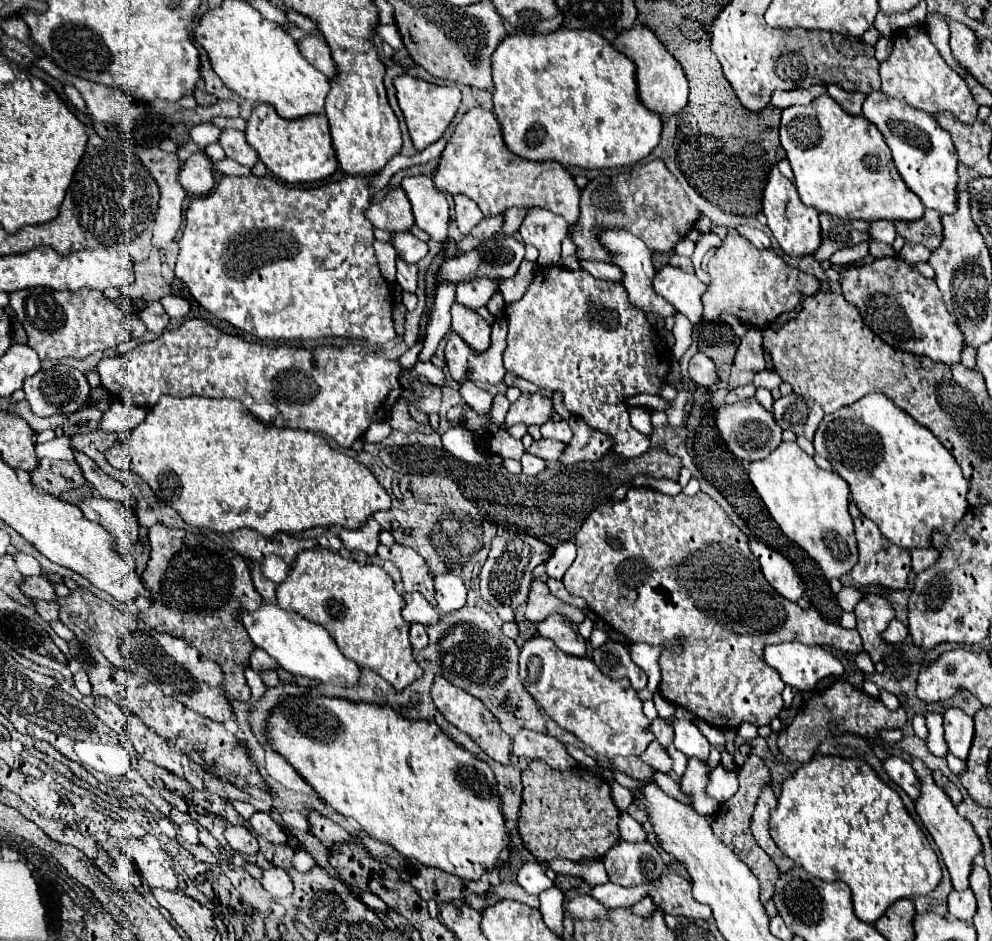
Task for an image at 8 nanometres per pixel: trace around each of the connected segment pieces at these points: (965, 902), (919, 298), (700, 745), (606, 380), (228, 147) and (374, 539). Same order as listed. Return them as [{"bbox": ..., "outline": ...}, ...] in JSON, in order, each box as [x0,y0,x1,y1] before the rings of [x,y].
[{"bbox":[948,889,976,921],"outline":[[[970,889],[952,891],[948,895],[948,911],[950,911],[950,915],[954,915],[962,921],[972,921],[974,913],[976,913],[974,893],[970,893]]]},{"bbox":[840,259,964,363],"outline":[[[886,259],[878,271],[872,269],[872,265],[854,265],[840,269],[840,285],[846,301],[858,307],[864,323],[888,345],[900,351],[930,357],[938,363],[960,363],[964,335],[954,315],[946,311],[936,281],[926,279],[914,265],[904,259]]]},{"bbox":[674,719,710,759],"outline":[[[676,719],[674,721],[674,745],[682,753],[686,753],[688,757],[702,759],[702,757],[708,757],[708,753],[710,753],[708,739],[688,719]]]},{"bbox":[504,265,670,457],"outline":[[[552,265],[552,267],[542,267],[536,271],[534,275],[534,281],[530,283],[528,291],[524,293],[524,297],[516,303],[512,303],[508,309],[506,309],[506,319],[508,319],[508,347],[504,351],[504,369],[508,373],[514,373],[516,377],[522,377],[542,389],[550,389],[550,391],[562,391],[564,393],[564,403],[568,407],[570,413],[574,415],[580,415],[586,419],[588,425],[594,425],[594,429],[606,429],[606,433],[610,433],[610,437],[614,437],[614,453],[622,455],[622,457],[638,457],[642,453],[646,453],[650,449],[650,437],[636,431],[632,425],[630,425],[630,419],[628,419],[628,407],[624,405],[624,399],[626,397],[634,397],[638,393],[652,393],[656,395],[658,389],[662,387],[664,383],[664,377],[668,373],[668,367],[670,367],[670,349],[660,343],[654,327],[648,323],[646,315],[640,311],[640,309],[634,309],[634,305],[630,305],[628,297],[626,297],[626,289],[622,289],[620,283],[614,283],[614,281],[604,281],[604,279],[594,279],[590,277],[588,273],[582,273],[580,269],[576,271],[568,271],[568,269],[562,269],[560,265]]]},{"bbox":[220,129,258,167],"outline":[[[224,129],[220,135],[220,145],[222,145],[226,157],[240,165],[252,167],[258,161],[256,151],[246,143],[244,133],[238,129]]]},{"bbox":[340,517,380,555],"outline":[[[370,517],[356,531],[342,529],[340,531],[340,539],[342,539],[342,543],[344,543],[344,547],[348,551],[362,549],[366,555],[374,555],[376,553],[376,547],[378,547],[378,533],[380,533],[380,525],[378,525],[378,521],[374,517]]]}]

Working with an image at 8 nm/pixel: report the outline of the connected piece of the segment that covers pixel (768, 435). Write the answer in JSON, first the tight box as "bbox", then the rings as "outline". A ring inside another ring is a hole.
{"bbox":[716,399,782,461],"outline":[[[746,399],[746,401],[734,403],[734,405],[722,405],[718,409],[716,425],[718,425],[718,431],[722,433],[722,439],[726,441],[726,445],[730,445],[730,451],[736,457],[748,459],[748,461],[766,457],[782,441],[782,429],[776,423],[772,411],[766,411],[756,399]]]}

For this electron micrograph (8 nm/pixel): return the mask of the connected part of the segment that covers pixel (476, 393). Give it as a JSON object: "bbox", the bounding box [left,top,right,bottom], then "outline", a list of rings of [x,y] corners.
{"bbox":[460,383,494,417],"outline":[[[468,383],[466,385],[460,385],[460,395],[464,397],[464,401],[482,417],[488,417],[490,413],[490,407],[492,407],[492,399],[494,395],[480,389],[476,383]]]}

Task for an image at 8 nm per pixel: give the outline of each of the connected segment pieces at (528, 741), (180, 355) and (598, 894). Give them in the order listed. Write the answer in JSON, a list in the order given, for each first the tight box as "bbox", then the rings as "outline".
[{"bbox":[512,729,578,769],"outline":[[[522,729],[514,735],[512,753],[524,759],[542,759],[552,769],[574,769],[578,765],[558,739],[530,729]]]},{"bbox":[98,317,402,447],"outline":[[[192,317],[182,323],[178,329],[162,333],[158,339],[142,343],[124,355],[104,357],[98,363],[98,373],[102,387],[118,401],[126,401],[144,409],[150,409],[158,403],[162,395],[172,397],[228,397],[238,399],[252,415],[264,423],[276,423],[278,427],[304,429],[312,433],[324,433],[332,437],[340,447],[352,447],[356,439],[364,435],[370,423],[386,421],[392,413],[392,405],[400,399],[402,385],[400,373],[402,367],[396,361],[384,359],[376,349],[368,349],[356,343],[346,343],[344,347],[336,345],[318,345],[318,347],[268,347],[262,343],[244,341],[238,335],[228,335],[206,319]]]},{"bbox":[592,881,650,909],"outline":[[[608,881],[604,885],[596,885],[592,889],[592,895],[594,895],[594,899],[598,899],[608,909],[616,909],[616,907],[630,907],[630,905],[634,905],[636,901],[646,897],[648,891],[650,891],[650,885],[620,887],[620,885]]]}]

